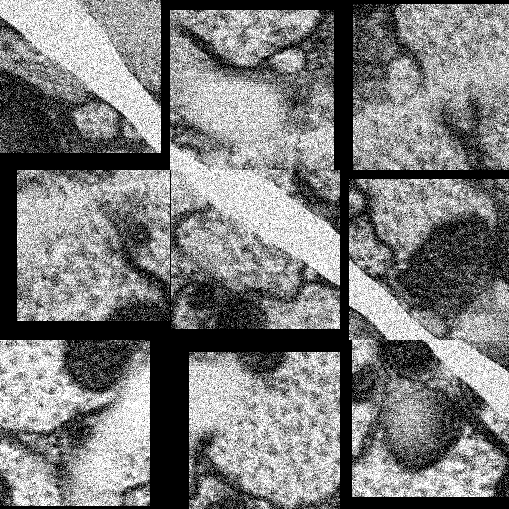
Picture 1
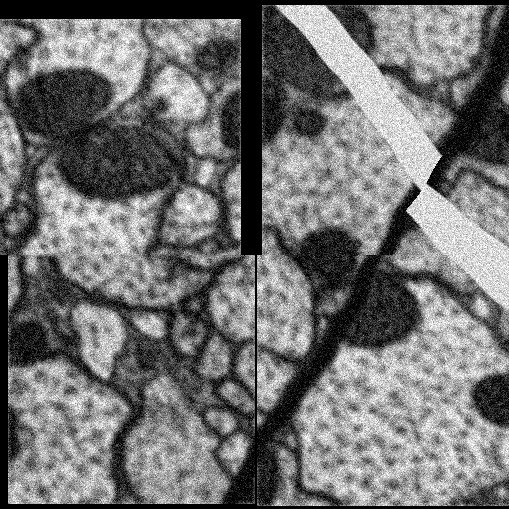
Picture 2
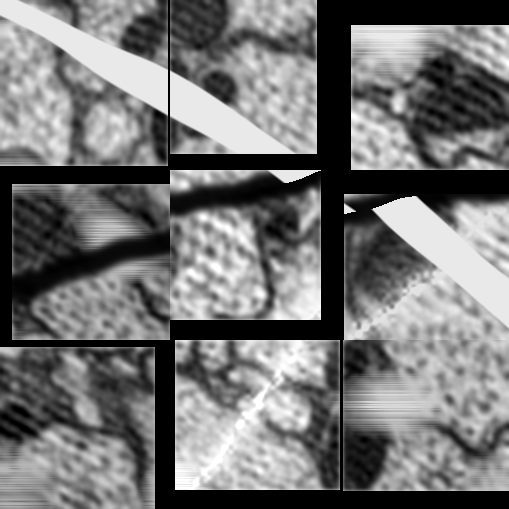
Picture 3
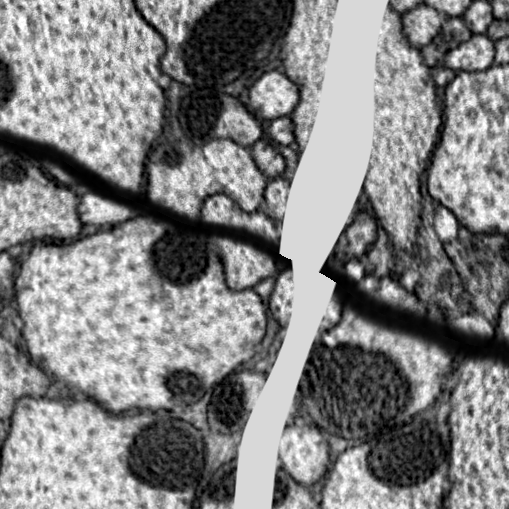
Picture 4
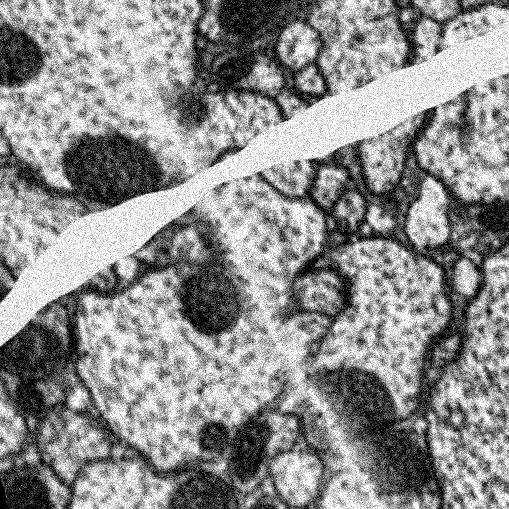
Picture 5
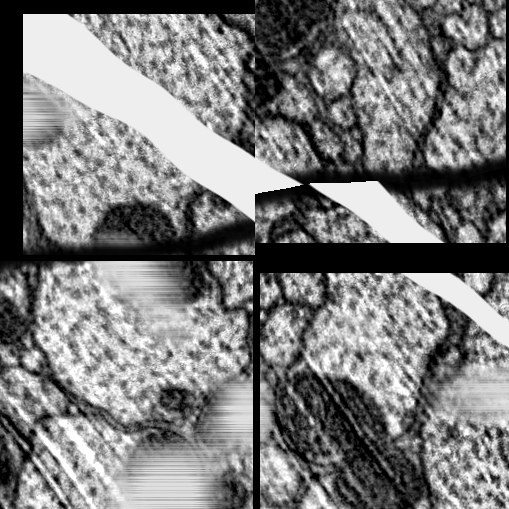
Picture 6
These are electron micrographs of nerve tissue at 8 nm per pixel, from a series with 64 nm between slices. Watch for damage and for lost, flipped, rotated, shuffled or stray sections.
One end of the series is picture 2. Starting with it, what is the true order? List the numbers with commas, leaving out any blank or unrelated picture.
2, 5, 6, 3, 1, 4

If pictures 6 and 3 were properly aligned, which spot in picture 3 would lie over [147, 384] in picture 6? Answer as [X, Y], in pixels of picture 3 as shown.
[252, 97]

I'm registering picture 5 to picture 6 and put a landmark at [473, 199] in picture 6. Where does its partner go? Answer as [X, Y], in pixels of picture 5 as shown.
[471, 243]

